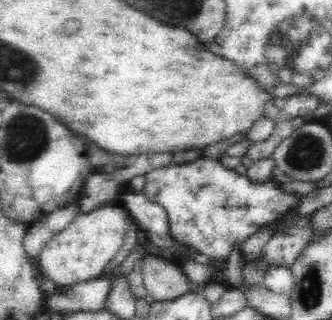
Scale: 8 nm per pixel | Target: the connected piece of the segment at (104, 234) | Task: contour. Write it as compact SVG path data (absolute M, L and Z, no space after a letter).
M104 206L92 212L80 213L59 234L46 242L38 256L41 270L58 286L70 286L76 282L98 277L102 269L122 248L125 229L132 220L122 206Z

